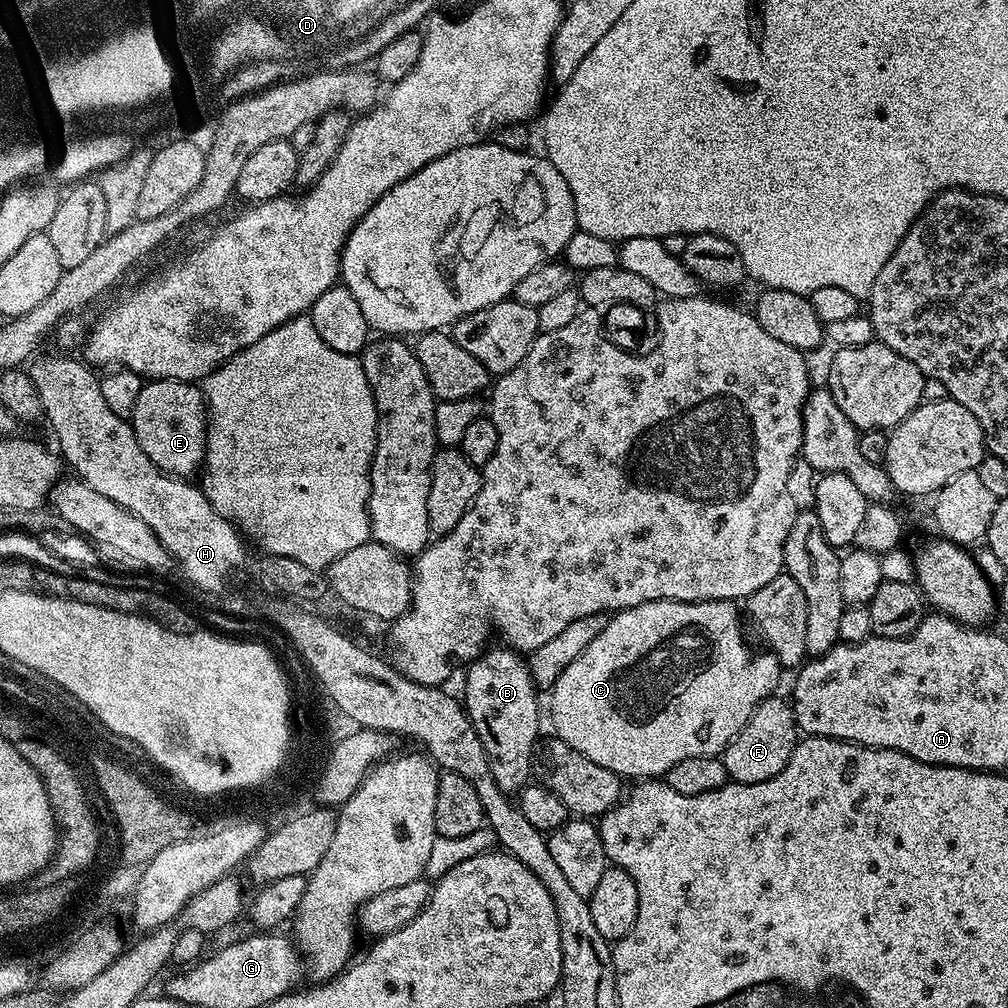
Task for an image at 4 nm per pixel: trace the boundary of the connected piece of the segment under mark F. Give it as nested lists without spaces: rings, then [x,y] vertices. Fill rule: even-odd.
[[[773,694],[762,701],[746,726],[742,726],[742,730],[724,749],[722,759],[729,781],[737,784],[766,782],[786,766],[798,739],[798,729],[791,703],[787,699],[779,700],[778,697],[779,695]]]

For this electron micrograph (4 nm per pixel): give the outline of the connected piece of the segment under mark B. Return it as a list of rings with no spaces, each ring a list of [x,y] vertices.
[[[489,647],[467,665],[462,703],[482,742],[494,782],[502,791],[516,794],[529,783],[528,775],[534,772],[534,753],[541,739],[540,700],[527,659],[515,648],[499,647]]]

